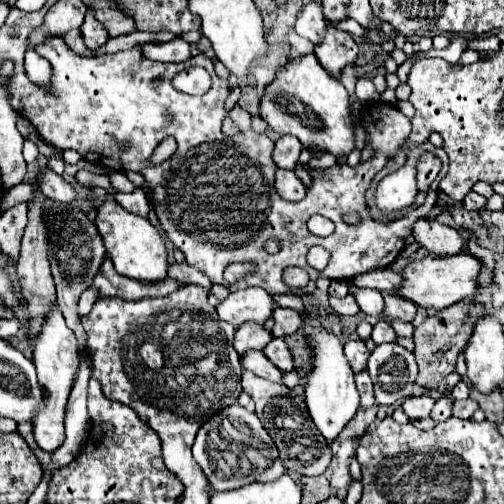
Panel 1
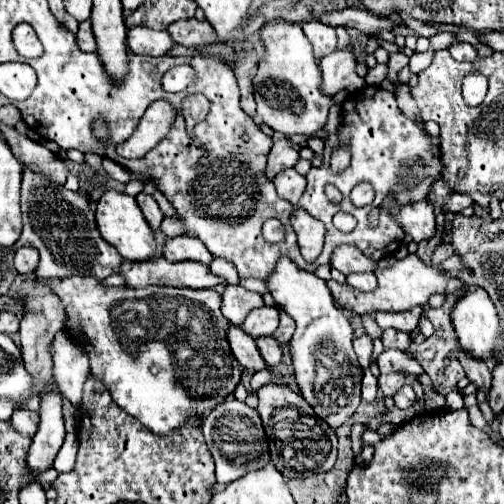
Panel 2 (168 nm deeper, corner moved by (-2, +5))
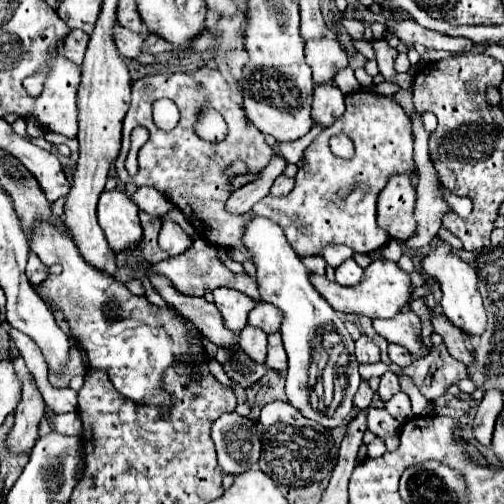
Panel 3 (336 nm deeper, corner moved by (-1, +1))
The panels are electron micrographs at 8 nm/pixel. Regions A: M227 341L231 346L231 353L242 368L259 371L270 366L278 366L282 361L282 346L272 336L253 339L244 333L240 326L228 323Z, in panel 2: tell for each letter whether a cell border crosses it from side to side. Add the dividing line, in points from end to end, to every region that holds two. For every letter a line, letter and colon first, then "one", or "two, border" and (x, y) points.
A: two, border (254, 339), (260, 356), (268, 365)

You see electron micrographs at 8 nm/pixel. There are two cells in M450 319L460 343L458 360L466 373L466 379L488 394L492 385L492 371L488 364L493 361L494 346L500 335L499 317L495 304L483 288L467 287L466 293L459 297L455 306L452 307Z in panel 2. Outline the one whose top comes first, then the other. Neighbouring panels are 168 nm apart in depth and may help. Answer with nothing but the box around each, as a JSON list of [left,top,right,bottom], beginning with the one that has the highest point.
[[450,286,500,364],[458,346,492,394]]

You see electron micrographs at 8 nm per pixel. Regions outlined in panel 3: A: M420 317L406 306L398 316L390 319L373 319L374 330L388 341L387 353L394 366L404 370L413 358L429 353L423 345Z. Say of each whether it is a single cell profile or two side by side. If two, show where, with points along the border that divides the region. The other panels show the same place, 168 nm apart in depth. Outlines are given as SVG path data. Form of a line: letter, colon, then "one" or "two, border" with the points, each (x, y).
A: two, border (388, 344), (390, 342), (401, 344), (413, 357)

